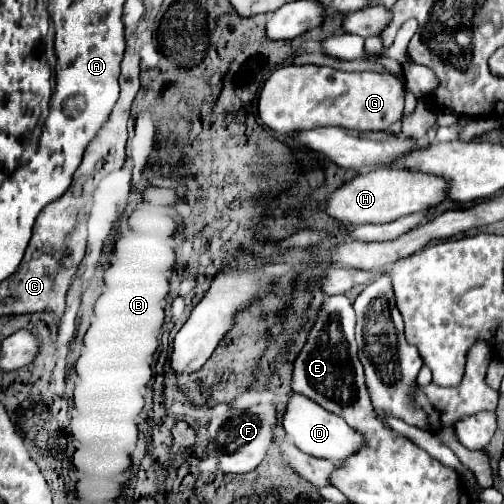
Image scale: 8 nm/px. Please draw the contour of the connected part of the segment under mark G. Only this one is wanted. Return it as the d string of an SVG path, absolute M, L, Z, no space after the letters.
M285 65L267 79L261 91L259 117L269 129L283 135L317 127L383 131L403 117L403 87L389 73L349 73L319 65Z

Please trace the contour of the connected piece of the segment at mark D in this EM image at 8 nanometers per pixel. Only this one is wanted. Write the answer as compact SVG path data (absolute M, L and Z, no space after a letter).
M297 393L291 395L287 413L283 415L281 423L283 423L287 439L291 443L295 443L301 451L305 451L309 455L315 455L315 457L321 457L321 459L345 461L365 447L365 437L361 433L353 431L343 417L321 409L317 403L313 403L311 399L305 399Z

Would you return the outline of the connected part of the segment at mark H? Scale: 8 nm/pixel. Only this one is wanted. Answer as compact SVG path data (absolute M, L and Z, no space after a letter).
M389 165L389 167L379 167L377 171L359 175L351 183L339 187L333 195L329 195L325 213L345 225L389 223L403 215L425 213L437 207L439 203L447 201L447 191L449 191L449 181L439 175Z

